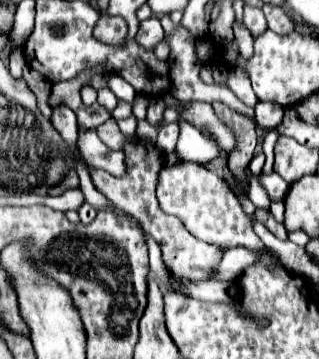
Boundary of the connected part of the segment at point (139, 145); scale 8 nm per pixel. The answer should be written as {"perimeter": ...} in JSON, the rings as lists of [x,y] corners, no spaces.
{"perimeter":[[[134,139],[134,141],[124,145],[124,157],[126,157],[124,159],[126,173],[122,177],[114,177],[104,169],[92,169],[90,177],[92,177],[94,187],[100,193],[104,193],[116,207],[124,209],[128,215],[138,219],[142,229],[154,237],[154,241],[162,249],[164,265],[172,273],[174,279],[208,281],[212,277],[212,273],[216,271],[216,267],[218,267],[226,249],[220,247],[220,245],[212,245],[212,243],[196,239],[194,235],[190,235],[186,231],[186,227],[182,225],[182,221],[178,217],[166,215],[158,207],[158,199],[156,199],[154,191],[156,191],[158,175],[166,165],[166,153],[162,153],[154,143],[144,143],[142,139]]]}

